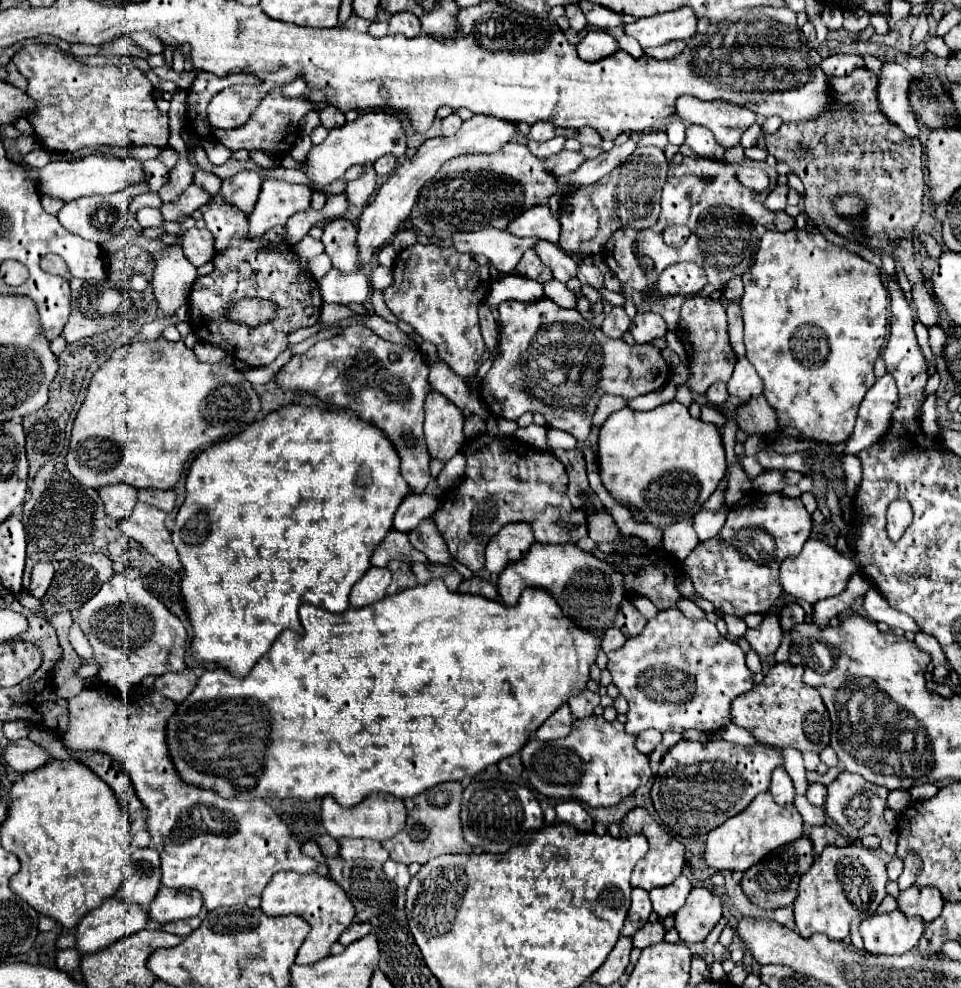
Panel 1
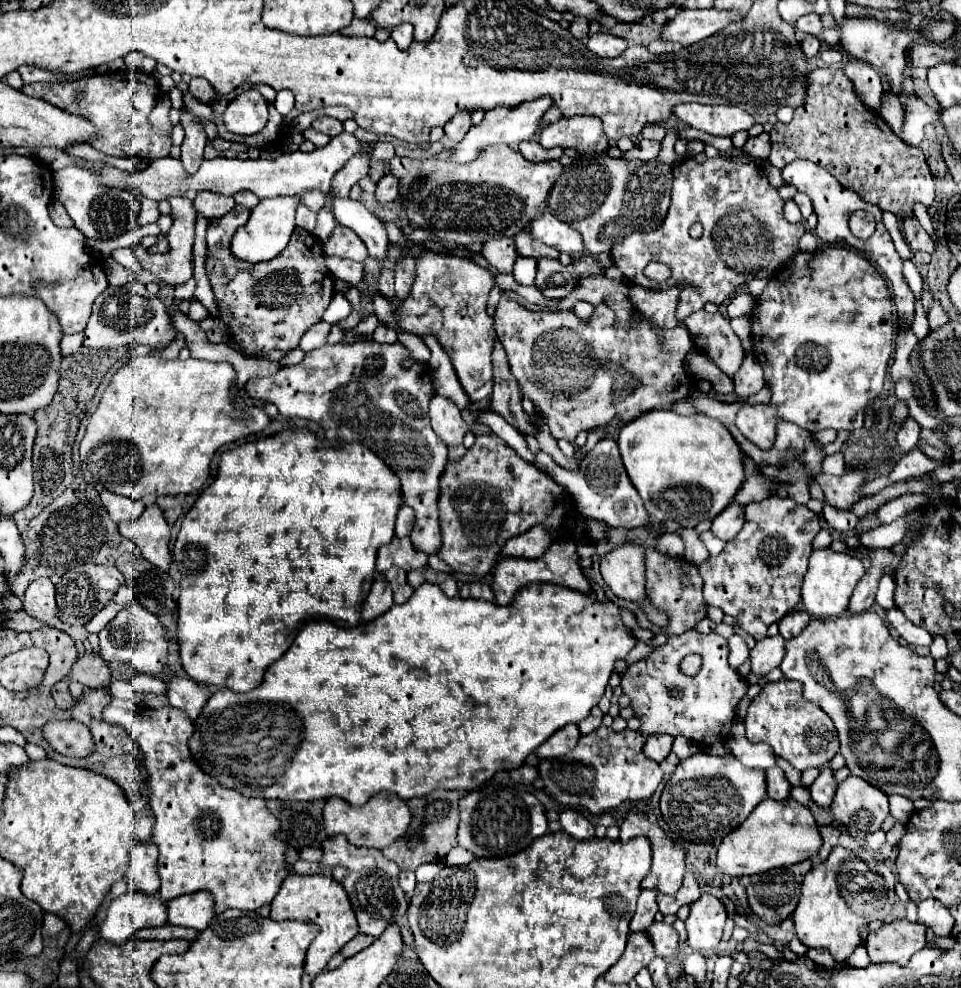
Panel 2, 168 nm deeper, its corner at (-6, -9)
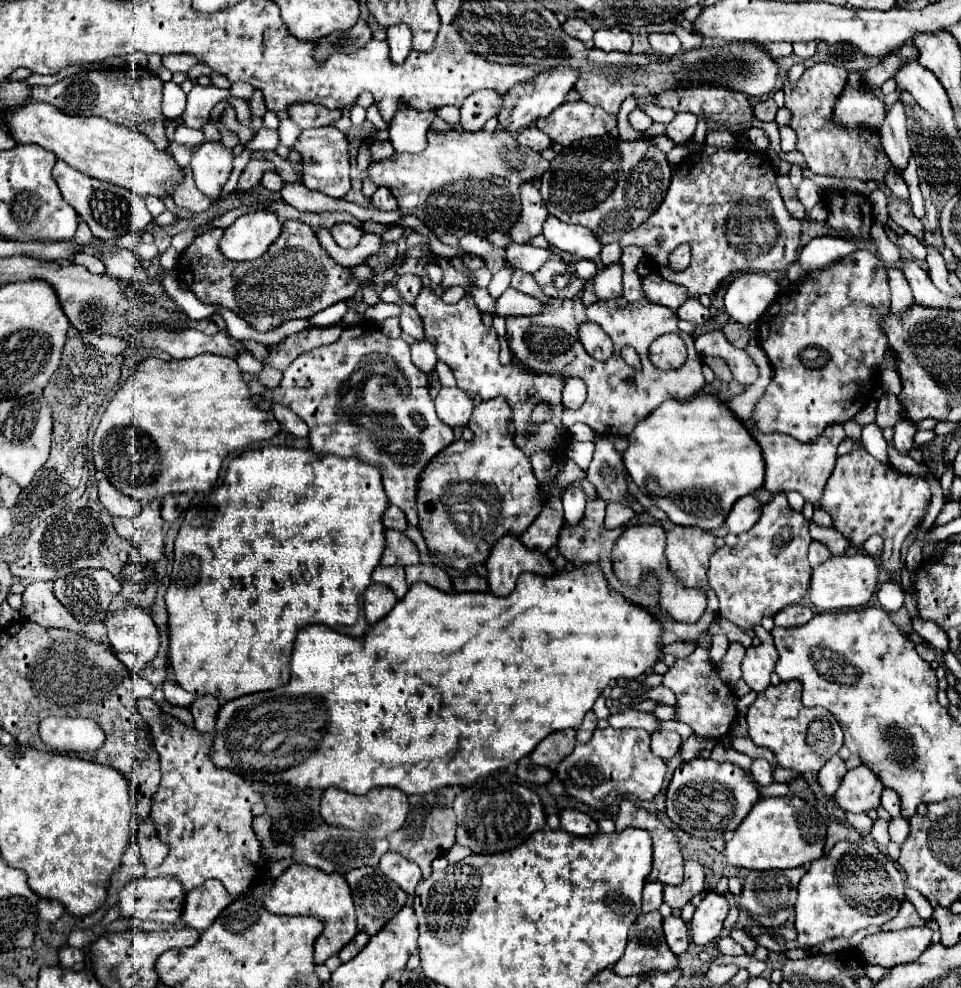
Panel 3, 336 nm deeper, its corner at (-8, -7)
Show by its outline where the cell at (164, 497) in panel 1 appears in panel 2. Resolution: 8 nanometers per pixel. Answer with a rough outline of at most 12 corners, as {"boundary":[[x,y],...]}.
{"boundary":[[159,497],[169,525],[177,521],[183,511],[179,497]]}

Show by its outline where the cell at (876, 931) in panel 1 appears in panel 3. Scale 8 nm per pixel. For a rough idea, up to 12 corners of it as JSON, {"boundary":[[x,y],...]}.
{"boundary":[[927,927],[875,931],[861,941],[867,963],[915,961],[929,945]]}

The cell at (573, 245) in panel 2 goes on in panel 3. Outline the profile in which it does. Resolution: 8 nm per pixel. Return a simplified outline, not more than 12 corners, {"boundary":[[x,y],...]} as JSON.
{"boundary":[[549,217],[543,235],[551,247],[577,259],[595,259],[601,251],[583,225]]}

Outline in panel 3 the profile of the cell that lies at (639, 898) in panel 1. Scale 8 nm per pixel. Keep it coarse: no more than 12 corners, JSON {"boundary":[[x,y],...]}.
{"boundary":[[647,881],[643,913],[657,911],[663,903],[663,885]]}

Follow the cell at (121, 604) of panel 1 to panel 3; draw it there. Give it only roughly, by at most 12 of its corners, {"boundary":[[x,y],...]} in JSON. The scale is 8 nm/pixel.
{"boundary":[[139,609],[107,619],[115,653],[149,663],[161,639],[153,619]]}

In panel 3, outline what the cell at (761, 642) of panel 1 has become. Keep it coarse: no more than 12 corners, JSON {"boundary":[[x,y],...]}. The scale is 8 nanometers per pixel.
{"boundary":[[761,625],[747,647],[741,671],[759,693],[777,663],[773,635]]}

